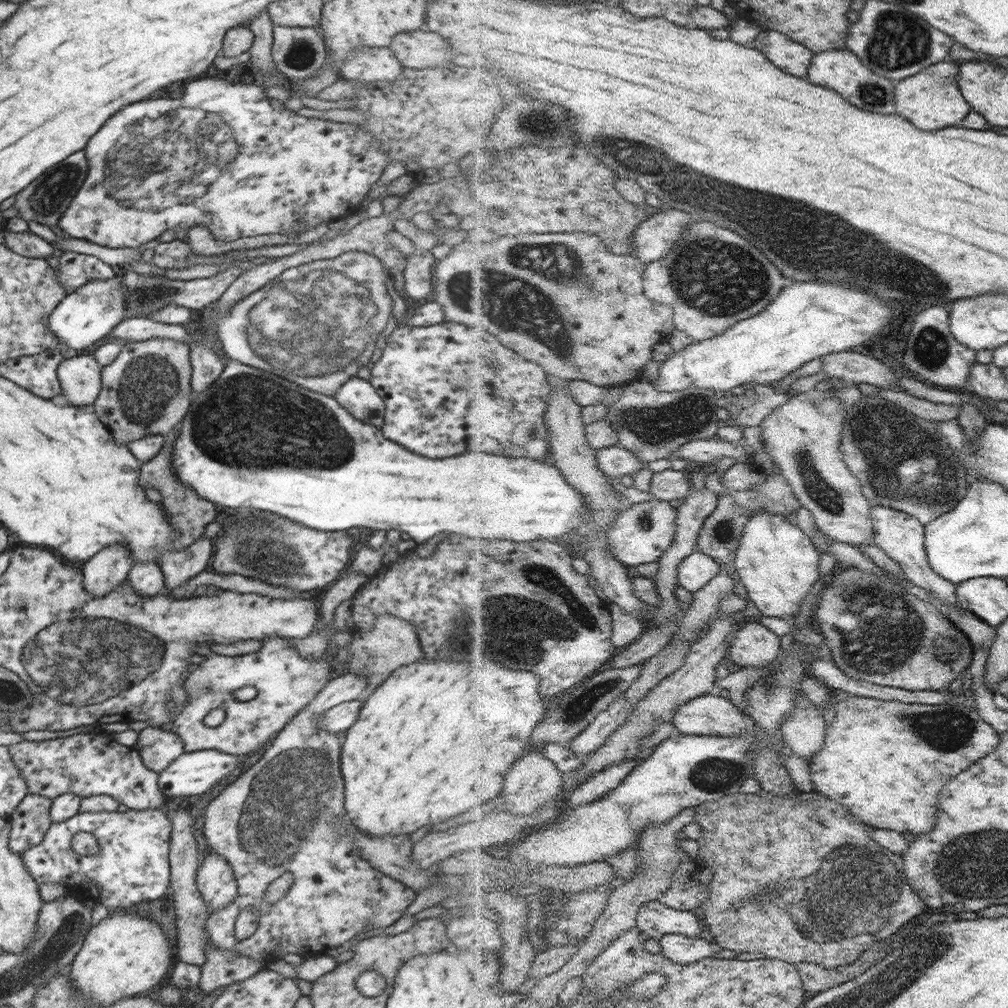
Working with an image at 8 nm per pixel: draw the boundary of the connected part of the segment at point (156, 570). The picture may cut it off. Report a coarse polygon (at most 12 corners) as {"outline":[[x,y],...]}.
{"outline":[[158,564],[132,565],[127,581],[145,597],[167,591]]}

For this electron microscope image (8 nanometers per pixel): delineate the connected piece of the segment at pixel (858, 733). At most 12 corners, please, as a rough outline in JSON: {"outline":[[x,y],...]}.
{"outline":[[843,692],[815,790],[872,827],[936,827],[996,751],[975,707]]}

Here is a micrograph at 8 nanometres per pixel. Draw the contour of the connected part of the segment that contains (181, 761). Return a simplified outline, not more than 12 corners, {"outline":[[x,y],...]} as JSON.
{"outline":[[219,751],[182,754],[158,775],[166,798],[198,796],[238,768]]}

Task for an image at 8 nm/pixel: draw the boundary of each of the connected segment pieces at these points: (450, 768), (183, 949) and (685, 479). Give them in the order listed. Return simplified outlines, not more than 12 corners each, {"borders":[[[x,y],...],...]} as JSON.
{"borders":[[[419,660],[340,753],[363,833],[483,818],[546,718],[543,680]],[[182,806],[171,822],[170,886],[178,958],[205,961],[210,912],[195,876],[195,820]],[[689,472],[654,474],[650,491],[665,501],[686,500]]]}

